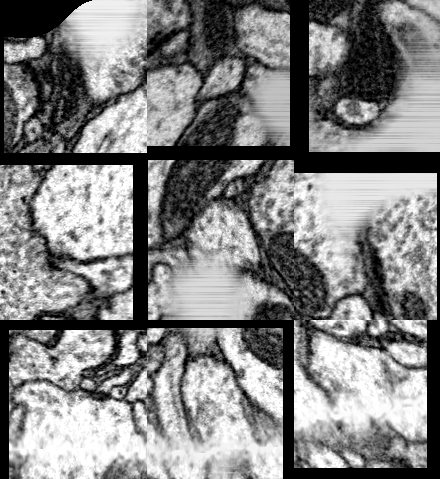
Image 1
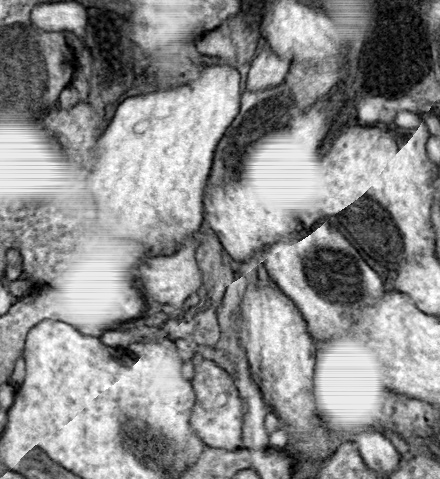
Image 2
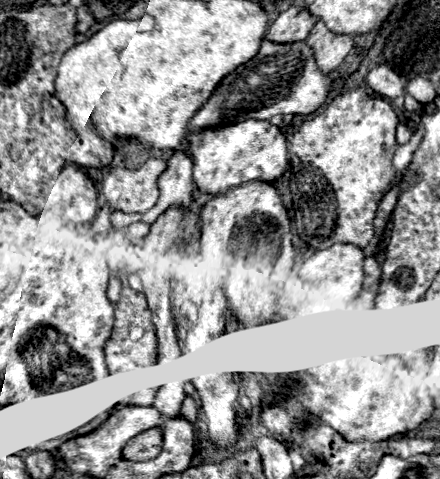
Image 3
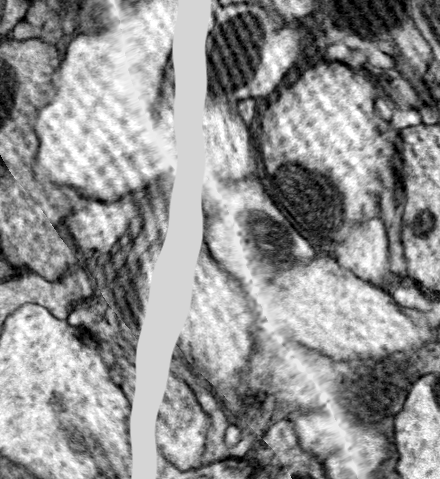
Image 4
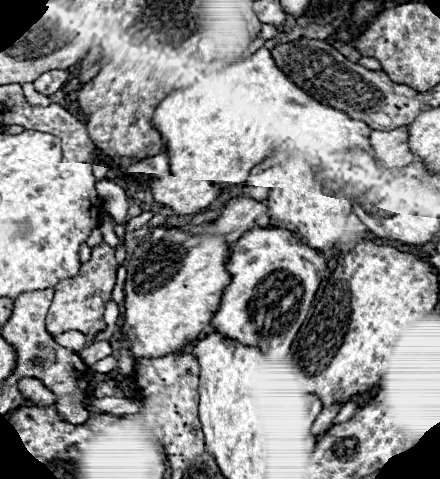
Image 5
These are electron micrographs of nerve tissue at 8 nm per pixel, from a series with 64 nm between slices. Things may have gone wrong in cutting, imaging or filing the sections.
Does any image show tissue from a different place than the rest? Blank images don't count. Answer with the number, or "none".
none

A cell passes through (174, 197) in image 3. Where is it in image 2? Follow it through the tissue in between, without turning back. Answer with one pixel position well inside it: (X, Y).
(212, 253)

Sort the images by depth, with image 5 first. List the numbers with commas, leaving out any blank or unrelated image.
5, 4, 2, 3, 1

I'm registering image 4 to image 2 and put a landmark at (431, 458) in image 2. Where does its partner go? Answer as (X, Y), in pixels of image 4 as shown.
(357, 418)

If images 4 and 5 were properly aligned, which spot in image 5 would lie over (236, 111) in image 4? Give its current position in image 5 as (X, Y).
(345, 214)

